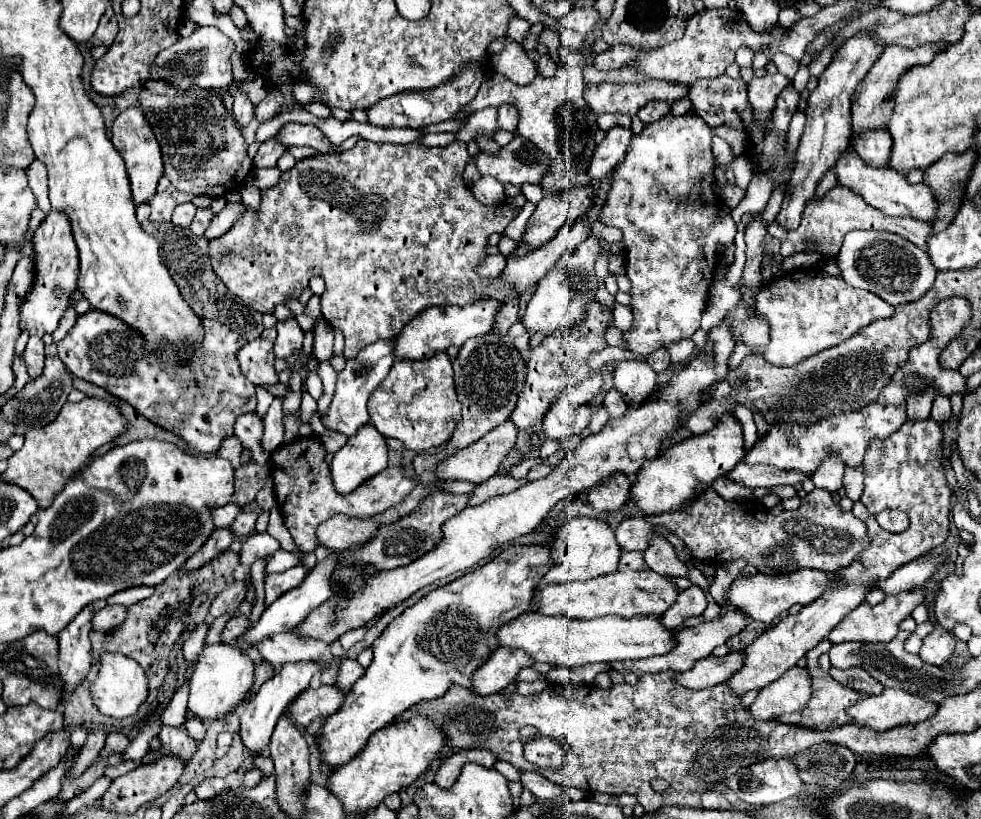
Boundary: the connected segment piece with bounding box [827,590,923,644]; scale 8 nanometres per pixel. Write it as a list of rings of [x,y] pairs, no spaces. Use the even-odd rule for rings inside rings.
[[[909,590],[903,594],[895,596],[885,596],[885,600],[877,606],[869,606],[867,602],[861,602],[857,608],[853,608],[827,636],[833,644],[847,642],[847,640],[857,640],[857,642],[891,642],[895,634],[899,632],[899,622],[911,616],[913,608],[923,602],[923,592],[921,590]]]

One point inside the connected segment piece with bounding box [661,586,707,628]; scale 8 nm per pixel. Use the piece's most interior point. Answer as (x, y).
(691, 602)

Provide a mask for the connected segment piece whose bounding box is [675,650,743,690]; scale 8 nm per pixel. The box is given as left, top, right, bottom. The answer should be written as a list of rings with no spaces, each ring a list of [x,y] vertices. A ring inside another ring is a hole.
[[[731,650],[721,658],[707,656],[699,660],[693,666],[693,670],[677,674],[675,682],[691,690],[703,690],[703,688],[711,688],[715,684],[727,682],[731,674],[735,674],[741,666],[743,666],[743,650]]]

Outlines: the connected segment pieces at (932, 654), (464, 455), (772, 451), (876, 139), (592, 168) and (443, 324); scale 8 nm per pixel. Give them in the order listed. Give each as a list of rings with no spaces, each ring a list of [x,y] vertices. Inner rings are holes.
[[[935,626],[933,632],[923,638],[923,646],[921,646],[919,656],[921,656],[927,664],[941,666],[941,664],[945,664],[945,662],[951,658],[953,648],[955,648],[955,638],[953,638],[953,634],[947,632],[947,630],[943,630],[941,626]]]
[[[507,420],[503,426],[483,436],[475,446],[461,450],[455,454],[455,458],[447,458],[447,462],[443,462],[439,468],[439,474],[451,480],[469,480],[481,484],[499,472],[499,466],[513,450],[515,440],[517,430]]]
[[[895,374],[891,378],[891,382],[883,388],[877,402],[871,402],[869,406],[865,406],[857,412],[823,418],[817,424],[807,426],[807,428],[799,426],[799,424],[795,424],[795,426],[777,424],[765,434],[763,440],[757,440],[753,444],[753,448],[749,450],[749,454],[745,454],[743,460],[747,464],[771,464],[781,470],[801,470],[807,476],[811,476],[817,470],[819,462],[829,452],[835,452],[845,460],[847,466],[859,466],[863,462],[863,454],[873,438],[887,438],[895,430],[899,430],[899,426],[903,426],[903,422],[907,420],[907,414],[905,414],[907,388],[905,388],[903,380],[905,380],[905,376]]]
[[[879,130],[879,134],[867,134],[867,138],[859,138],[857,154],[873,168],[889,168],[891,158],[891,134],[887,130]]]
[[[615,126],[607,132],[601,144],[597,144],[595,154],[591,158],[591,164],[587,168],[587,174],[593,182],[599,182],[607,172],[611,172],[619,162],[623,162],[629,144],[631,144],[633,132],[621,126]]]
[[[475,300],[473,304],[467,304],[463,308],[441,306],[441,308],[423,310],[423,314],[417,314],[397,336],[395,356],[409,358],[409,360],[421,360],[421,358],[429,358],[433,352],[443,352],[449,346],[461,348],[467,338],[487,334],[493,328],[495,316],[501,310],[501,306],[503,306],[503,302],[499,302],[499,300]]]

